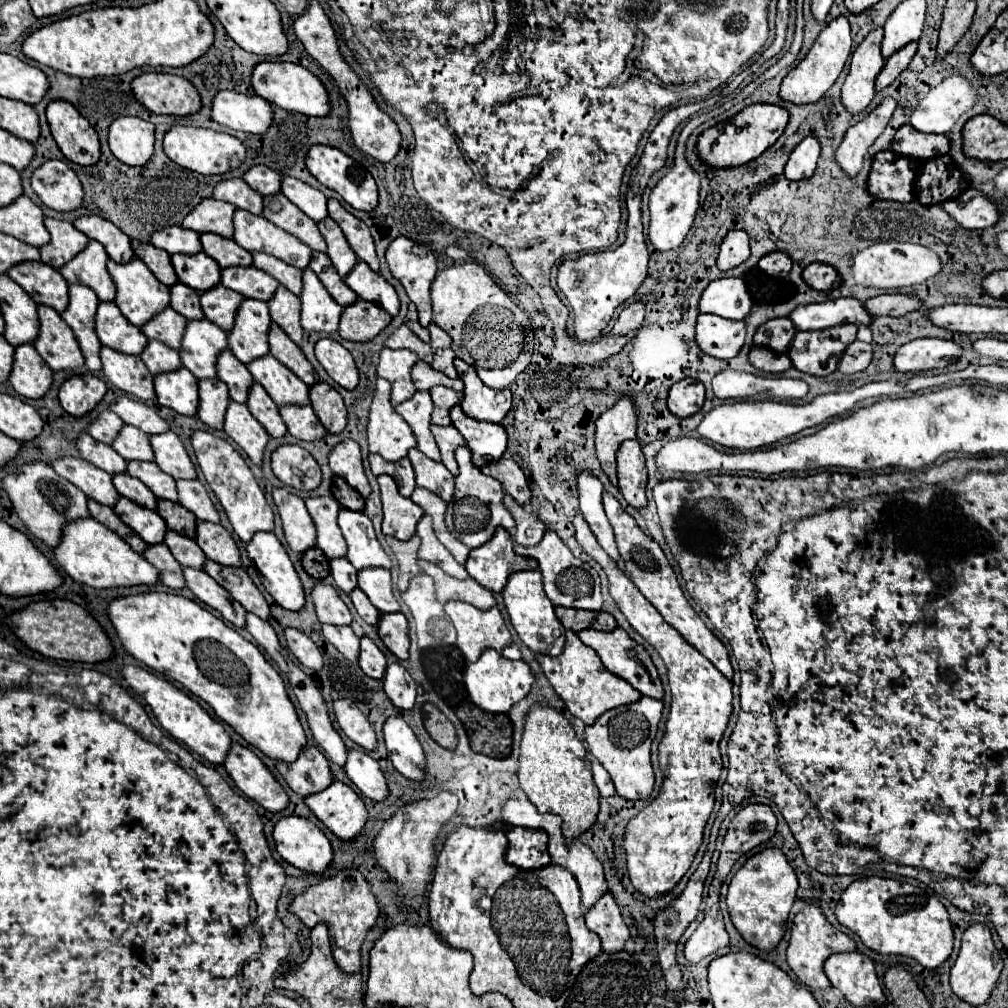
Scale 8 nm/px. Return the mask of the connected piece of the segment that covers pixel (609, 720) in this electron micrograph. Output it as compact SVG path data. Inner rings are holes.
M641 696L637 702L603 712L593 726L585 726L587 750L609 770L615 790L627 800L647 798L653 790L653 766L651 766L651 742L657 734L663 702Z

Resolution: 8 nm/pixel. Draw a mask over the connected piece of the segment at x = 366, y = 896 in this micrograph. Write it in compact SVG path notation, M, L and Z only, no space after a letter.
M339 870L333 878L321 880L317 886L311 886L305 894L297 896L289 906L289 912L299 916L299 920L307 928L313 928L315 924L325 924L329 928L329 938L333 946L337 950L345 950L333 952L337 966L347 974L361 970L361 946L365 942L365 934L373 928L379 916L379 906L359 870Z

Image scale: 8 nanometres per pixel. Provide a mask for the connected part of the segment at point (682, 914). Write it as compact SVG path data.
M709 852L705 854L703 862L699 864L699 868L695 870L695 874L691 876L685 892L665 910L661 910L655 918L655 940L657 940L657 952L659 952L659 964L663 968L663 976L665 976L665 982L667 982L667 990L677 994L679 988L681 988L681 970L677 966L677 960L675 960L675 946L679 942L679 938L683 936L683 932L687 930L687 926L695 920L697 916L697 910L699 910L699 904L701 904L701 894L703 894L703 880L707 878L707 872L709 872Z

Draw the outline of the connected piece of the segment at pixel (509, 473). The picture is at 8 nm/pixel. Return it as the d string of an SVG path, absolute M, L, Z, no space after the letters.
M501 458L493 464L487 464L481 468L483 474L495 478L501 482L503 490L507 494L511 494L521 506L529 504L531 502L531 490L529 490L529 484L527 484L527 478L525 474L521 472L521 468L517 466L515 460L507 460L507 458Z

